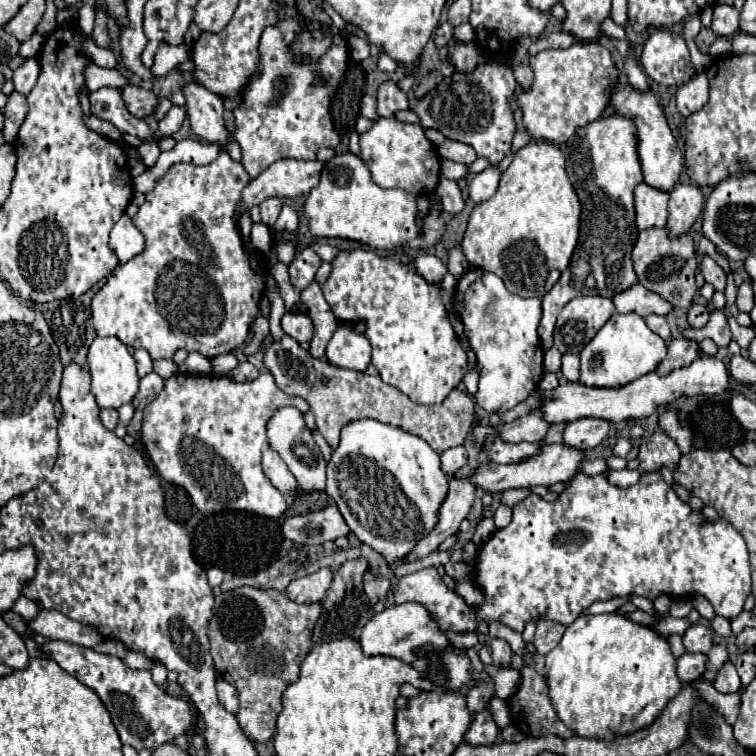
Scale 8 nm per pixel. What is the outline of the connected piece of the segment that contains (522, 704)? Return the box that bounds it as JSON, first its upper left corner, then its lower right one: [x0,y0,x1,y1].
[507,665,575,739]

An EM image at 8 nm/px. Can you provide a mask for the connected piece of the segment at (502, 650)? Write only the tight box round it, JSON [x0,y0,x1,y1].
[477,633,513,667]

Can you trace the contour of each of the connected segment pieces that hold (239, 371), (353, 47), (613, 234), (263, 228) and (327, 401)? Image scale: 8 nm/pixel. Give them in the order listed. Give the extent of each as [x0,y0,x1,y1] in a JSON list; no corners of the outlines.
[[230,361,259,382],[347,37,369,61],[539,115,643,349],[251,223,273,251],[263,335,475,453]]

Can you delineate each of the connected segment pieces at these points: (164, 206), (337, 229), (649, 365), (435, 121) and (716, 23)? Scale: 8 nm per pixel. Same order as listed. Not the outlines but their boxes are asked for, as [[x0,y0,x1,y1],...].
[[91,151,265,359],[303,151,445,249],[579,313,665,387],[413,63,515,163],[711,5,739,37]]

